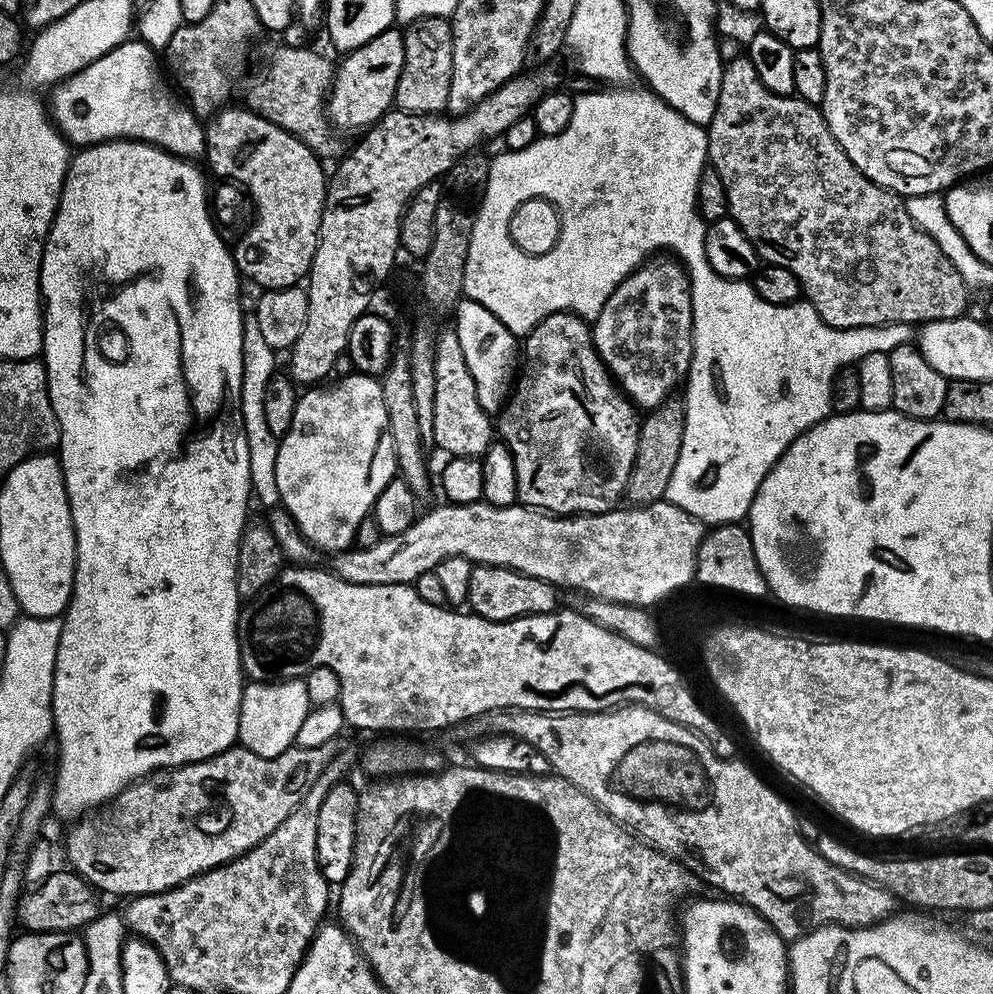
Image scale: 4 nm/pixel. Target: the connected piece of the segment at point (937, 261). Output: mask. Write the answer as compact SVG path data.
M739 54L725 63L718 94L718 106L714 110L714 118L706 126L706 131L708 134L708 164L711 171L712 168L716 171L716 176L720 179L721 186L724 187L724 196L728 199L727 215L739 226L742 234L746 234L746 238L754 246L757 257L765 265L786 266L786 270L790 270L790 274L798 278L803 299L814 306L822 322L835 328L861 328L862 326L873 328L883 324L918 326L930 320L953 320L969 311L970 289L965 284L960 269L952 265L950 258L946 258L946 254L942 254L938 242L934 242L930 234L914 226L914 218L906 214L904 200L895 192L870 182L870 178L866 178L866 174L862 174L862 170L858 170L858 166L854 166L854 162L846 158L846 150L842 150L834 134L830 134L830 126L826 126L824 115L820 113L817 105L806 102L795 94L779 96L766 90L766 86L762 86L762 82L756 77L752 61L748 59L747 55Z

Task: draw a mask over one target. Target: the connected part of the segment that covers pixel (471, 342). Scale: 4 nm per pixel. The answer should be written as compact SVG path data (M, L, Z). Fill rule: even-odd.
M461 299L455 305L455 312L454 331L458 343L462 346L470 378L474 378L474 390L478 390L478 402L484 412L499 413L514 387L514 377L518 372L518 337L506 325L498 322L498 318L494 318L494 314L486 310L486 306L482 306L476 300Z

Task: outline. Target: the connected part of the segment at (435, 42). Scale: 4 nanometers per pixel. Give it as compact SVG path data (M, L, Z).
M422 17L403 29L406 62L402 62L402 78L398 78L395 107L402 112L430 116L448 108L454 42L451 23L445 17Z

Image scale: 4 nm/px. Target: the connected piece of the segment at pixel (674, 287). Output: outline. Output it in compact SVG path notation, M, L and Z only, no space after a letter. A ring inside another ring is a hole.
M660 258L649 259L647 262L641 264L639 268L635 268L635 270L616 287L614 294L610 294L610 298L606 298L602 310L596 315L595 320L591 321L590 324L592 341L596 347L596 352L602 358L602 362L605 366L608 367L608 373L612 375L612 379L616 381L620 391L632 401L637 409L640 410L651 410L669 399L669 397L675 393L672 391L674 391L679 384L681 387L682 381L687 377L688 367L692 364L692 291L688 285L687 273L675 259L656 259Z

